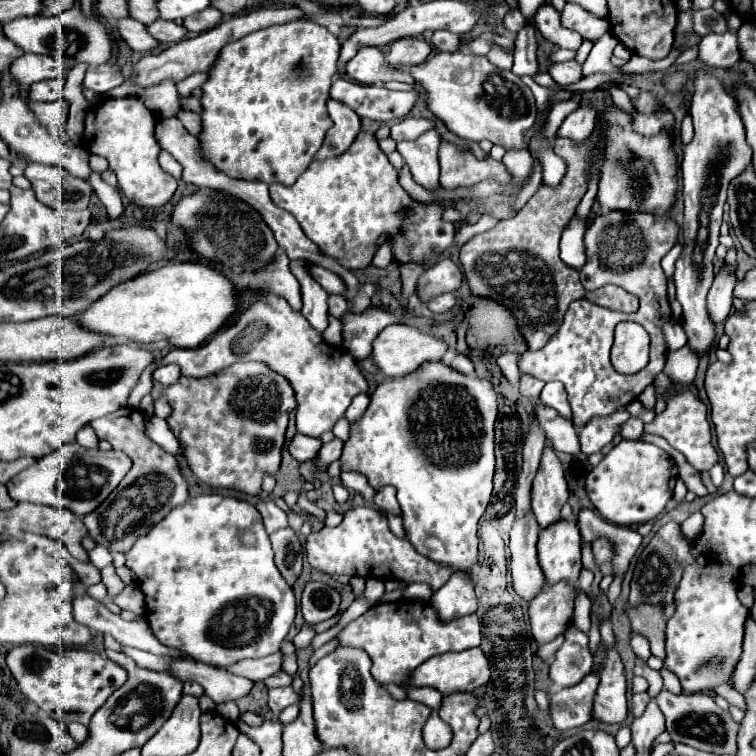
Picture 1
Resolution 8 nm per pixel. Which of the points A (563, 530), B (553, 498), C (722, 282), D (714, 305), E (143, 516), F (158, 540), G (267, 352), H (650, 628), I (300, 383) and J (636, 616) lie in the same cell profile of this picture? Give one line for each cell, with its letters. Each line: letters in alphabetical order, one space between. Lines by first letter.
A
B
C D
E
F
G I
H J

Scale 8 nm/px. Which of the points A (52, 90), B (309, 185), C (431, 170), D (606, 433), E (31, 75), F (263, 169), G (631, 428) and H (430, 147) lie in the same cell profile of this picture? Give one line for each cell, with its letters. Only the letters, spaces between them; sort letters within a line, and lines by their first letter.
A
B
C H
D
E
F
G

